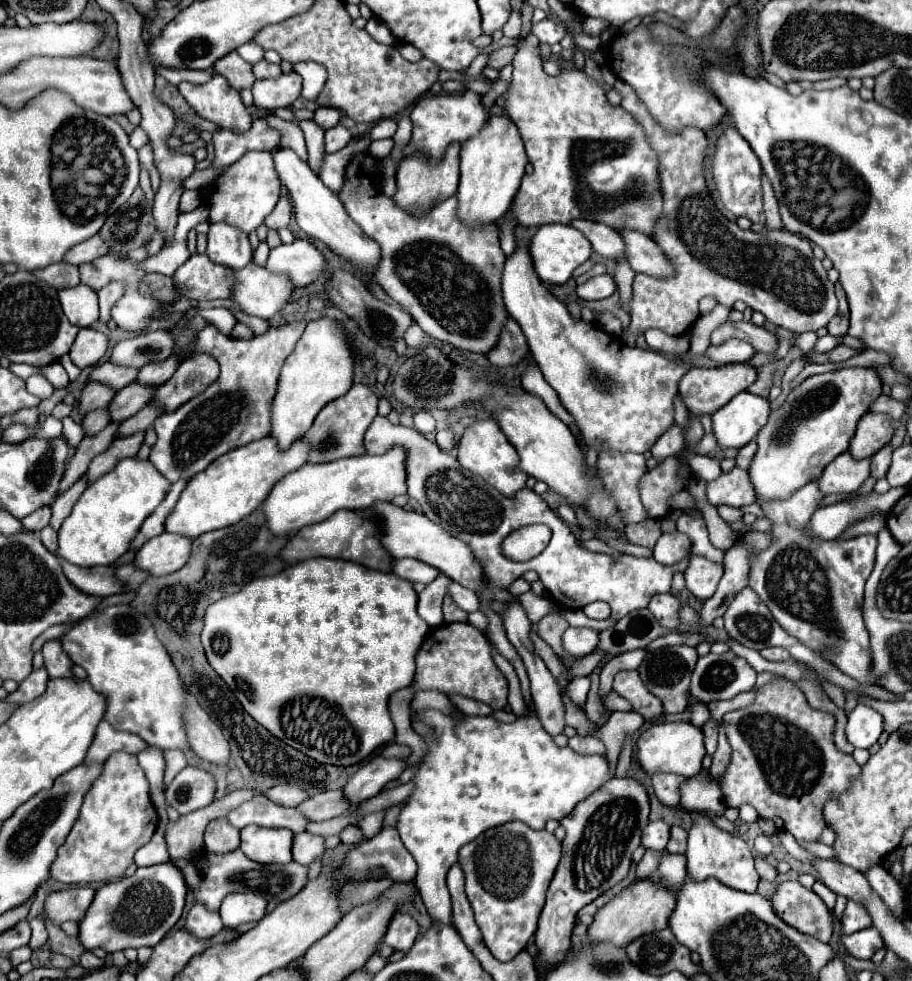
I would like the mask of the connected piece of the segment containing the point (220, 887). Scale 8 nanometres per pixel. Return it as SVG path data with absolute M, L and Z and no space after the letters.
M237 849L237 853L225 853L223 857L217 857L215 853L207 853L207 855L209 855L209 867L201 875L203 881L201 881L201 887L195 891L195 901L203 903L211 911L219 911L219 905L221 905L223 897L227 897L227 893L239 893L239 891L241 893L251 891L251 893L265 897L265 901L277 899L281 903L281 901L287 901L289 897L297 895L309 881L307 879L309 867L297 865L295 861L291 861L283 867L281 865L263 865L263 863L255 863L255 861L247 859L239 849Z

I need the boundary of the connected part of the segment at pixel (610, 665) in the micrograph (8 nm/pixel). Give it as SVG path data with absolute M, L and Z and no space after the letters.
M639 649L639 651L621 653L621 655L613 657L611 661L607 661L603 671L601 671L601 677L599 677L599 697L607 695L611 691L611 683L613 683L613 677L617 671L637 669L641 665L641 661L645 659L645 655L647 655L647 649Z

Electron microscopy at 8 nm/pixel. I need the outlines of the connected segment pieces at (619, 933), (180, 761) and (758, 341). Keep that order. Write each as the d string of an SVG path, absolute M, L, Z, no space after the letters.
M653 879L635 881L629 887L625 887L619 895L609 899L595 913L595 921L589 925L587 935L591 937L591 941L611 941L619 947L625 947L635 937L639 937L647 931L665 929L673 907L675 907L675 895L671 893L671 889L663 887L663 883L655 883Z
M163 749L163 757L166 761L164 784L169 785L173 781L173 777L187 765L187 761L185 761L183 751L179 751L179 749Z
M727 321L727 323L723 323L719 329L713 331L711 343L723 343L731 337L747 341L749 345L753 345L753 349L757 353L765 353L765 355L773 355L779 347L777 337L773 333L769 333L765 327L757 327L757 325L745 323L745 321L739 321L739 323Z

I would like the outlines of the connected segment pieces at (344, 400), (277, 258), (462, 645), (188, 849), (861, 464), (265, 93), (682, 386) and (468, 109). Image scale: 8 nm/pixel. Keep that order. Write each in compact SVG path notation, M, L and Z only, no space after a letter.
M355 383L343 397L333 399L327 403L319 415L315 417L313 427L305 433L305 437L311 441L311 463L327 463L343 457L353 457L365 453L363 449L363 435L369 429L371 421L377 415L377 395L363 383Z
M295 239L289 245L279 245L275 249L271 249L269 259L267 259L267 271L271 273L285 273L289 277L289 281L297 287L307 287L309 283L313 283L323 271L325 271L325 257L321 255L319 249L315 249L309 241L305 239Z
M443 623L431 629L417 651L415 661L417 671L413 683L409 685L415 693L435 689L445 695L457 693L483 701L493 709L503 709L507 705L507 679L491 657L491 645L485 633L475 629L471 623Z
M233 791L233 793L225 795L223 799L213 801L211 805L207 805L207 809L199 809L195 813L189 813L187 817L179 817L179 821L175 821L175 823L169 823L167 833L165 833L165 841L167 841L167 847L169 847L171 859L191 859L191 857L203 853L205 851L203 833L205 833L207 823L213 821L213 819L223 817L223 813L227 813L227 809L235 809L235 805L241 805L243 801L251 799L253 795L257 795L257 793L253 793L253 791Z
M849 451L835 457L819 477L819 487L825 495L853 493L869 477L871 459L853 459Z
M295 71L283 73L277 79L263 79L255 81L253 97L255 107L273 111L277 107L291 107L291 103L301 95L301 75Z
M731 363L731 365L721 365L715 369L693 367L679 381L679 393L691 413L695 413L695 415L715 413L719 407L723 407L727 401L731 401L731 397L745 391L755 379L757 379L757 369L749 363Z
M463 91L463 93L453 93L453 95L447 95L447 93L441 93L441 95L427 95L427 97L421 97L415 107L411 109L411 123L413 123L413 137L409 141L409 145L405 147L405 157L415 153L415 151L421 151L425 155L431 157L433 163L441 161L443 159L443 153L447 149L447 145L451 141L465 141L469 137L473 137L475 133L481 131L483 123L487 121L487 113L485 109L481 107L481 97L473 91Z

